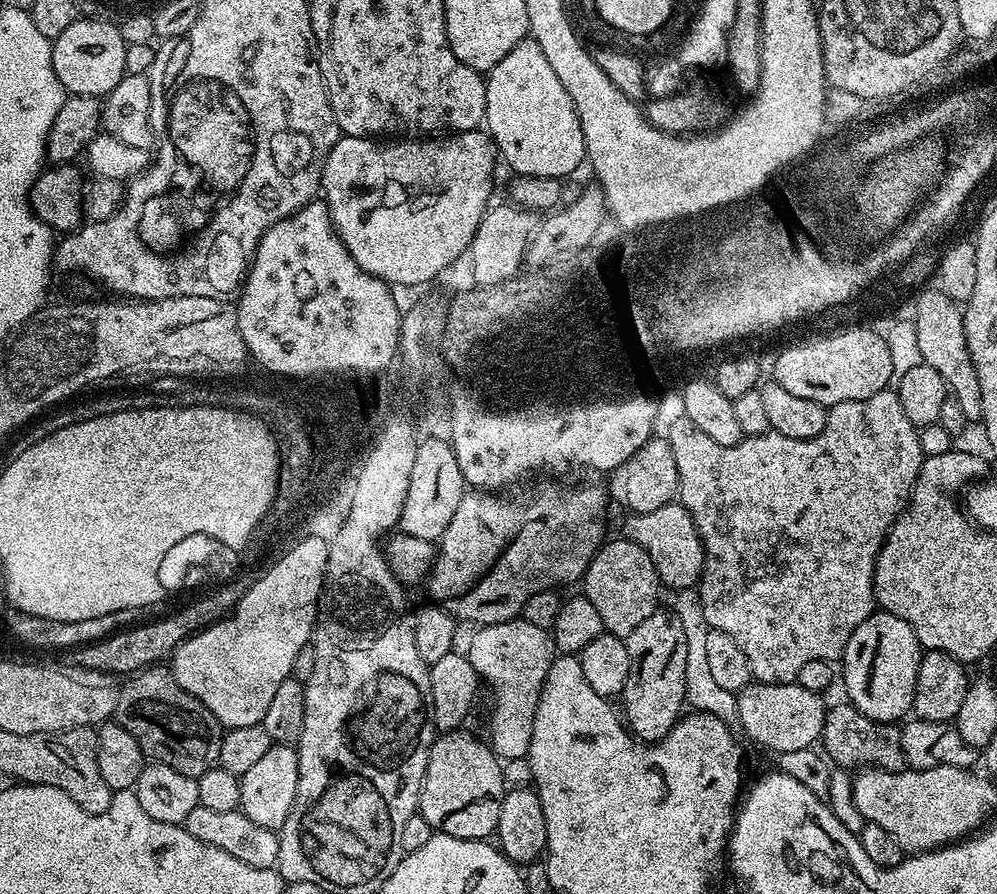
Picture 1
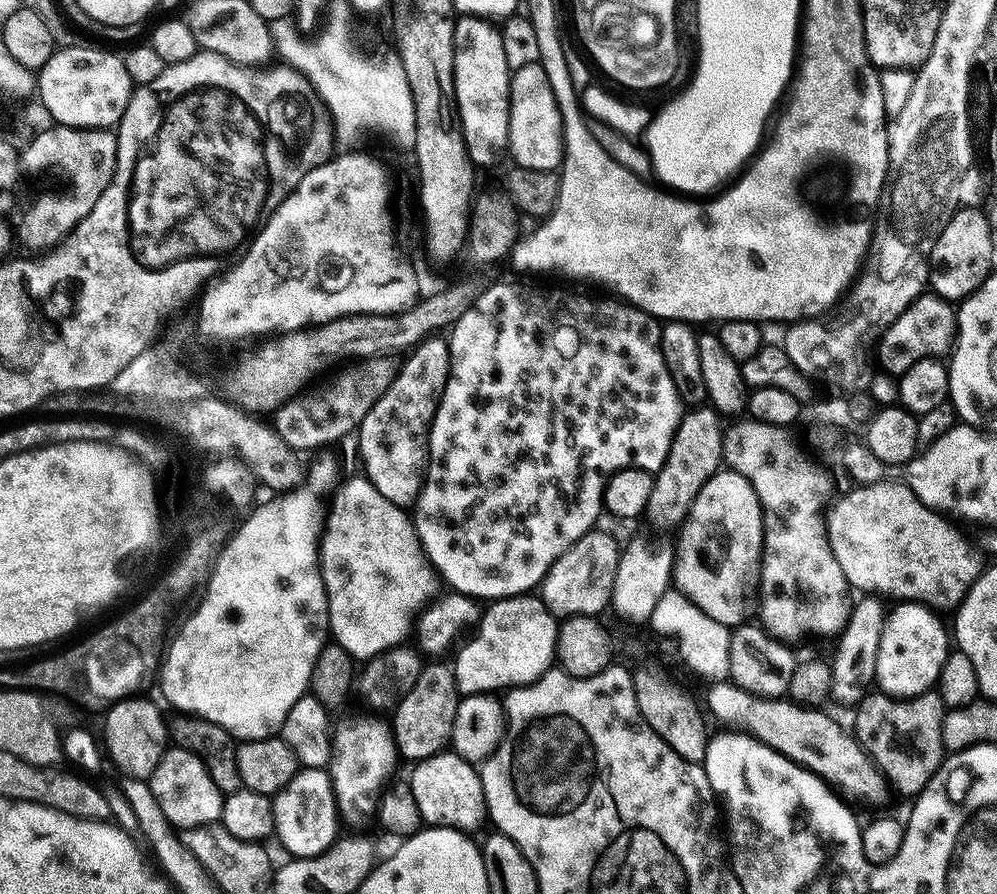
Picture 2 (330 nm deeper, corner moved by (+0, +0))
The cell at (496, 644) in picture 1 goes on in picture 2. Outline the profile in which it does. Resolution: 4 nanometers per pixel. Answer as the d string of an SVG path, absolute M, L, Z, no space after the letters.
M539 595L506 596L502 600L491 601L483 609L478 627L475 629L476 637L469 644L462 645L460 653L456 656L456 664L454 663L456 691L464 696L470 696L480 693L492 694L497 691L495 688L511 690L533 684L542 673L553 667L557 627L557 618L548 612Z

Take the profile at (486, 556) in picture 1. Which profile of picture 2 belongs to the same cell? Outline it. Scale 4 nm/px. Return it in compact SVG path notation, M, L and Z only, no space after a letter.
M357 474L353 480L346 482L347 480L341 485L340 491L335 495L335 498L337 497L336 501L333 502L332 506L330 504L331 512L326 518L326 527L322 533L319 550L320 577L324 580L324 589L328 595L328 627L331 639L344 647L349 655L357 661L367 662L372 657L379 656L381 652L385 652L387 648L395 648L407 641L404 639L407 638L408 631L411 628L413 631L420 614L441 595L442 590L440 590L440 586L442 588L442 580L436 568L433 567L431 561L428 560L428 556L424 553L423 546L420 545L413 517L409 513L407 516L404 513L407 511L401 505L390 502L390 498L382 498L382 494L378 494L378 490L368 481L367 476Z

